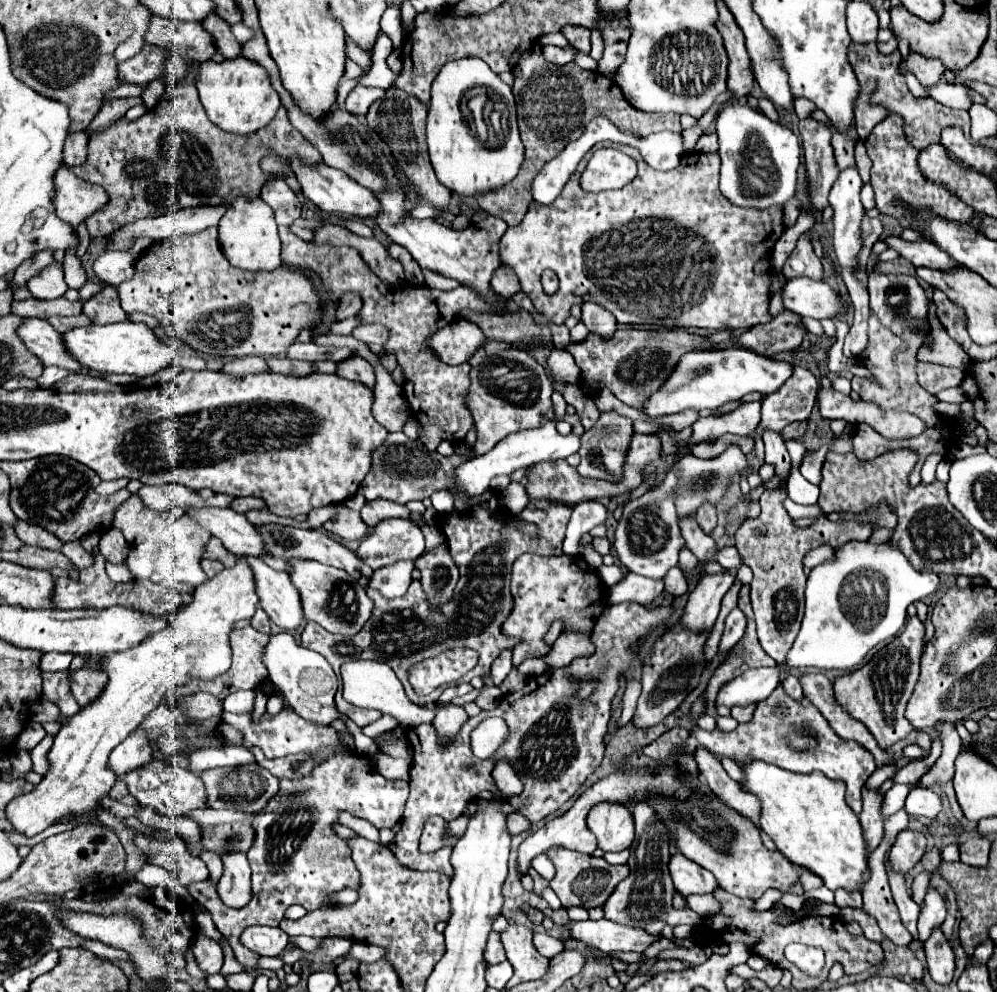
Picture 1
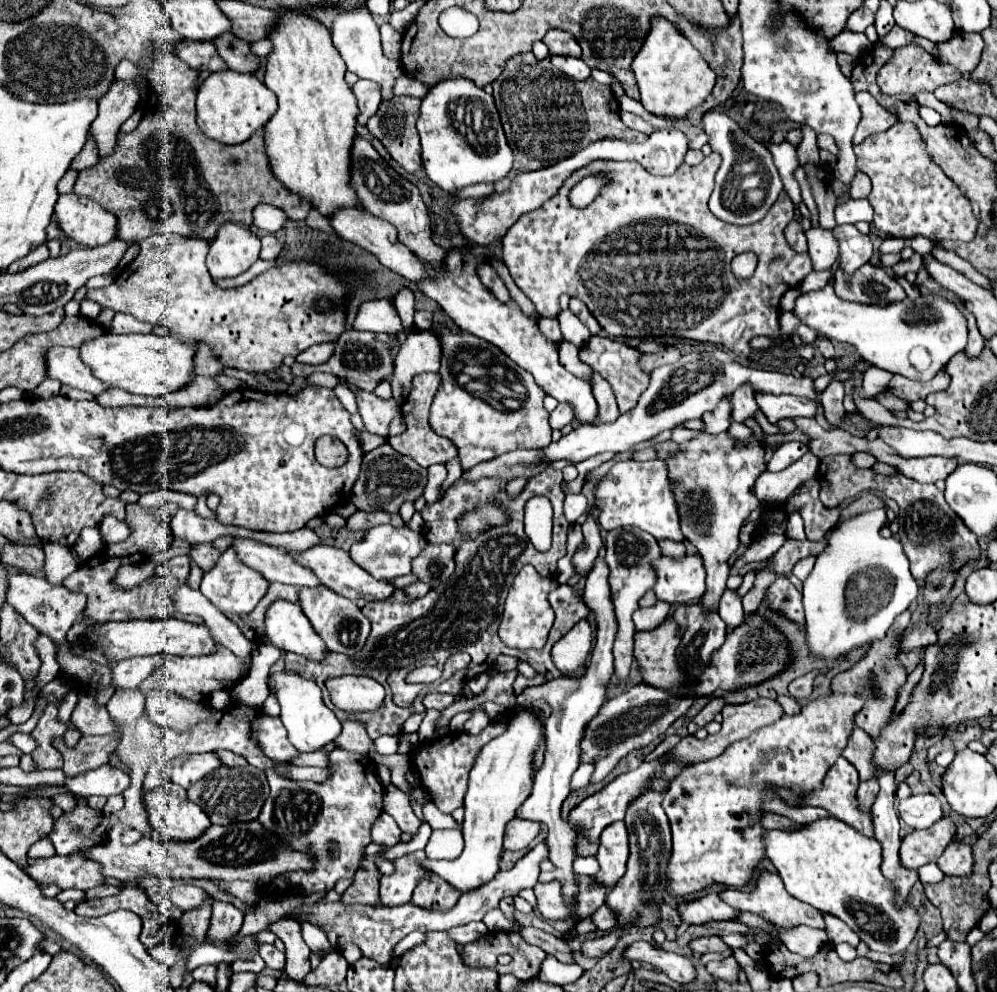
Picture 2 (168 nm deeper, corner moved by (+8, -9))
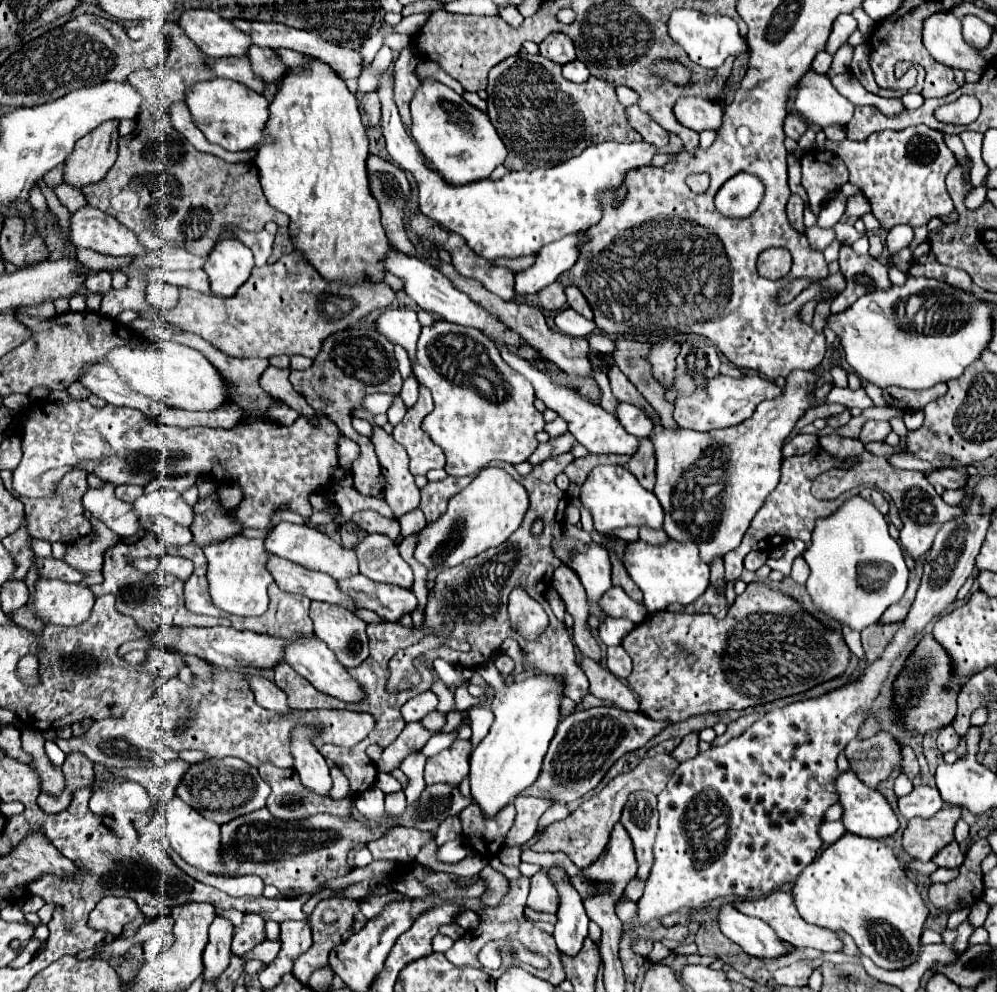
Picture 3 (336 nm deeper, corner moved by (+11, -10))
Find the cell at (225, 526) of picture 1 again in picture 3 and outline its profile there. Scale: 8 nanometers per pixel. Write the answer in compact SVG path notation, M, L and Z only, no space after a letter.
M273 555L269 561L269 569L279 589L287 593L299 593L309 597L311 601L325 601L331 605L339 605L351 611L353 615L357 615L359 611L355 601L347 593L343 593L337 581L327 573L309 571L297 563L291 563L287 559L279 559Z

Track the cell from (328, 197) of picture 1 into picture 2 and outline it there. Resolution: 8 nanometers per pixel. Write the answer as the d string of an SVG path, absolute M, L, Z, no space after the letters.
M354 206L354 208L340 208L340 210L336 210L334 216L328 218L328 222L330 222L330 226L338 232L338 236L342 236L344 240L348 240L348 242L352 242L352 244L358 244L358 246L362 246L364 250L376 254L376 258L382 262L382 266L394 270L396 274L400 274L400 276L406 278L408 282L416 282L418 278L426 276L426 274L424 274L424 268L416 262L414 254L412 254L406 246L402 246L402 244L398 242L398 238L396 238L396 228L394 228L390 222L386 222L386 220L382 220L382 218L378 218L378 216L374 216L374 214L370 214L368 210L356 208L356 206Z

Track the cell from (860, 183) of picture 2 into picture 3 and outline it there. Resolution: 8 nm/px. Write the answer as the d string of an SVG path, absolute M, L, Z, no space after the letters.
M855 195L855 197L849 197L847 201L847 211L845 215L853 215L853 217L863 217L865 213L871 213L871 207L869 207L869 201L865 195Z

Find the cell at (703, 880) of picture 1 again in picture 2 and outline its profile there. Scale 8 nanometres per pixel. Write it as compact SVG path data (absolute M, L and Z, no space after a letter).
M706 894L694 900L678 902L678 916L686 924L702 924L708 920L732 920L738 910L720 900L718 894Z

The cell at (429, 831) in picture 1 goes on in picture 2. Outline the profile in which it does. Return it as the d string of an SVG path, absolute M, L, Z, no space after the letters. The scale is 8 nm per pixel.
M392 784L386 786L384 792L384 812L388 812L396 820L404 834L416 834L416 826L420 824L420 820L416 818L408 796Z

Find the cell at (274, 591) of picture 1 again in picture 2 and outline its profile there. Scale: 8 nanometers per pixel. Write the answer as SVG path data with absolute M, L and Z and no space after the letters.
M276 598L266 610L266 636L274 646L286 652L304 654L312 660L324 658L328 652L300 606L284 598Z

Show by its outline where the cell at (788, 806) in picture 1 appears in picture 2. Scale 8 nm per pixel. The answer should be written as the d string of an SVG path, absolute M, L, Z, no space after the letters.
M828 816L792 830L766 830L762 836L762 844L766 848L766 856L784 880L786 890L794 898L844 920L860 936L860 940L864 940L870 946L870 950L894 956L898 952L904 952L906 946L912 942L920 924L920 916L908 904L904 904L902 910L894 906L894 886L880 872L882 848L876 838L866 838L852 826L840 822L834 816Z

